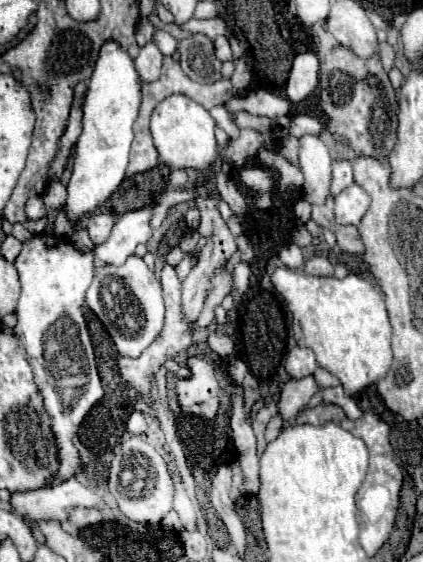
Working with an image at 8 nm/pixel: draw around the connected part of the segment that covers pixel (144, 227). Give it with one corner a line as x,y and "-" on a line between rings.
141,208
135,212
125,212
113,226
107,242
93,248
93,256
103,266
121,266
125,260
135,254
139,244
145,244
151,238
151,210

